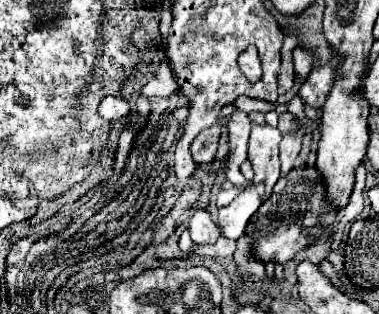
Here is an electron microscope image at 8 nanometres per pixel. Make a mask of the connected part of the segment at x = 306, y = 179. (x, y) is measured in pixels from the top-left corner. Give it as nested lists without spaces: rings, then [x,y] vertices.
[[[294,168],[290,174],[282,176],[272,196],[262,204],[246,226],[246,236],[252,238],[252,256],[260,262],[290,262],[300,248],[310,244],[320,244],[332,236],[332,222],[336,210],[324,202],[324,182],[316,168]]]

